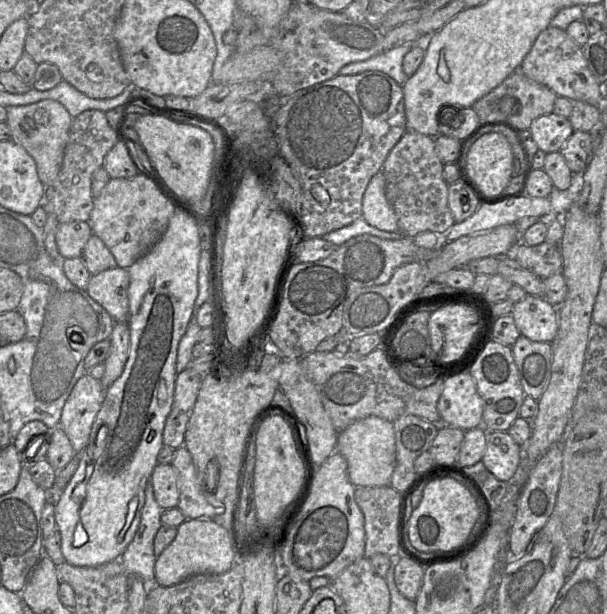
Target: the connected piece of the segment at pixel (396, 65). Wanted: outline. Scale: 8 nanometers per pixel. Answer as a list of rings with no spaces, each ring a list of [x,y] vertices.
[[[402,45],[363,61],[352,62],[341,68],[340,75],[356,75],[365,71],[380,71],[403,86],[409,76],[403,71],[403,58],[413,45]]]

